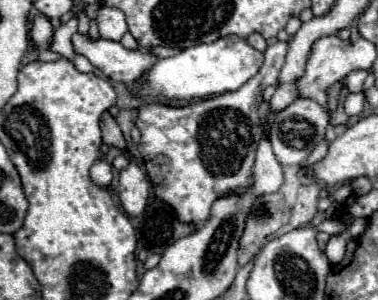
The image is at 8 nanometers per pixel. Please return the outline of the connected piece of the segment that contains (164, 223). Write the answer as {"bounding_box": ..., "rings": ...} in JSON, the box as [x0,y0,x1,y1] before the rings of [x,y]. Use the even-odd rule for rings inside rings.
{"bounding_box":[140,198,194,254],"rings":[[[154,198],[152,204],[148,206],[146,214],[144,214],[140,232],[142,232],[142,244],[150,252],[162,254],[176,240],[192,234],[194,226],[180,222],[174,216],[170,206],[166,206],[166,204],[162,204],[160,200]]]}

